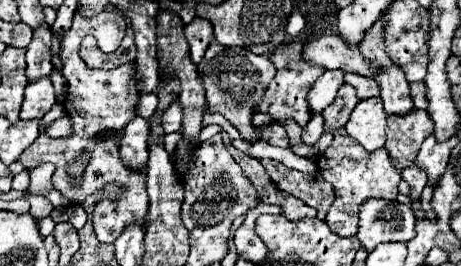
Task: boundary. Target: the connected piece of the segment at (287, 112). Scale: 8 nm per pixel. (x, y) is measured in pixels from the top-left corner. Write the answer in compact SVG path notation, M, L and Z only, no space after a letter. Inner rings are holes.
M293 39L293 41L285 43L281 49L275 49L269 55L277 73L275 73L273 81L267 85L267 91L261 97L261 101L254 106L253 114L268 113L275 123L283 123L283 121L291 119L301 127L311 119L311 113L309 113L309 107L307 107L307 93L313 87L313 83L317 81L317 77L325 73L325 67L319 67L319 65L305 61L303 59L303 47L305 47L305 41Z

